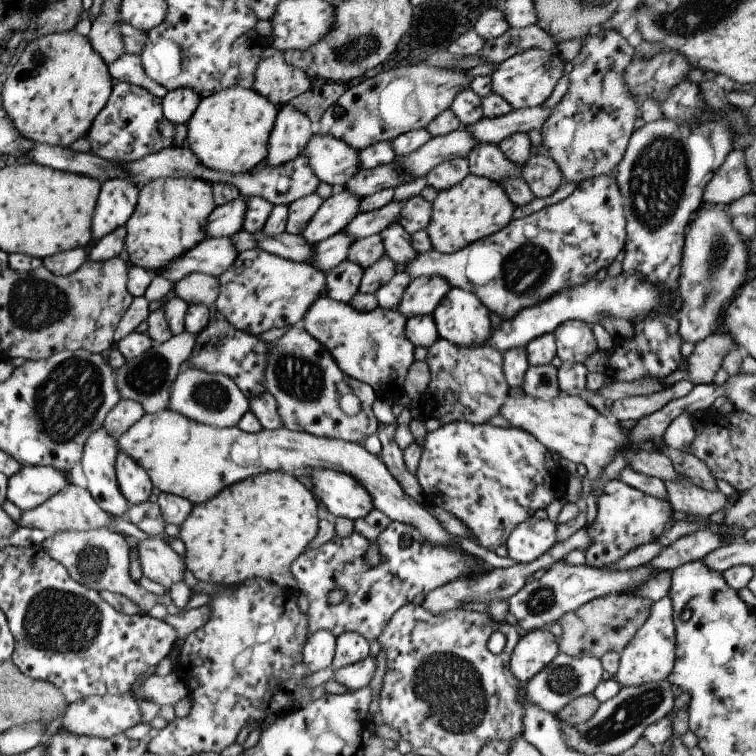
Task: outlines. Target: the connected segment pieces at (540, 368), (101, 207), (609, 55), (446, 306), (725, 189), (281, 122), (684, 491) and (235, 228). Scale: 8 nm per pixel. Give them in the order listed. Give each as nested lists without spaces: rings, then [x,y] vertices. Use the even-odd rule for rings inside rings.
[[[529,365],[524,374],[522,391],[536,399],[550,401],[559,394],[557,369],[551,365]]]
[[[109,179],[100,183],[90,222],[93,240],[124,226],[135,208],[138,189],[139,186],[125,179]]]
[[[595,29],[580,39],[582,47],[572,60],[567,91],[540,128],[542,144],[560,168],[563,182],[609,175],[625,152],[639,112],[639,105],[629,94],[622,77],[634,47],[612,29]]]
[[[451,287],[449,292],[438,302],[432,312],[432,321],[436,326],[436,334],[451,344],[463,348],[475,348],[484,343],[492,335],[488,308],[477,298],[476,294],[459,287]]]
[[[742,148],[732,149],[725,160],[716,168],[716,172],[702,192],[703,204],[725,204],[752,192],[752,182],[745,166]]]
[[[285,103],[277,109],[268,138],[267,167],[276,167],[303,152],[314,133],[310,118],[293,105]]]
[[[677,475],[674,481],[665,481],[667,500],[673,511],[683,511],[699,518],[707,518],[726,505],[727,497],[721,491],[706,491],[687,477]]]
[[[241,196],[216,206],[208,216],[206,227],[203,229],[206,232],[204,237],[230,237],[239,232],[242,230],[245,213],[246,200]]]

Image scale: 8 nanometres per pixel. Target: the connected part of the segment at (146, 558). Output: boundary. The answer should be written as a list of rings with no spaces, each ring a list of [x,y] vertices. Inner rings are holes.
[[[151,536],[139,541],[136,548],[142,574],[149,580],[158,582],[166,590],[183,581],[184,560],[165,541]]]

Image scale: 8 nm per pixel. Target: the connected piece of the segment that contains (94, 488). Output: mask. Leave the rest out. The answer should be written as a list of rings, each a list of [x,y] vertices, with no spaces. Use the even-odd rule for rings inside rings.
[[[99,427],[85,440],[80,465],[87,492],[97,506],[112,517],[125,517],[128,502],[121,496],[114,475],[117,451],[116,440]]]

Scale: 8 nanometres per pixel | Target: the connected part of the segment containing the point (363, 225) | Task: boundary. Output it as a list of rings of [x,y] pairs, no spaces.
[[[392,198],[381,208],[364,213],[358,212],[341,231],[351,235],[354,240],[379,234],[384,228],[397,222],[405,203],[406,201]]]

